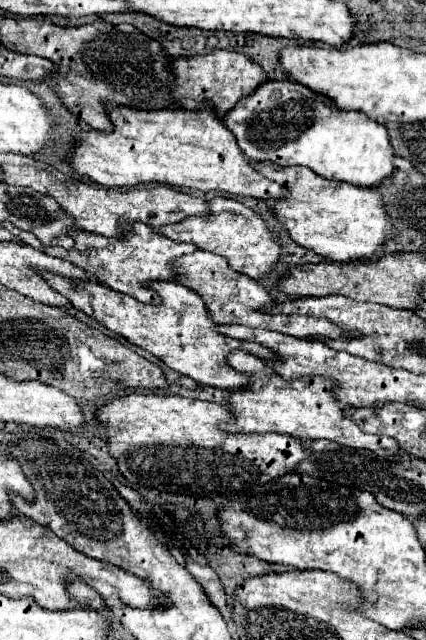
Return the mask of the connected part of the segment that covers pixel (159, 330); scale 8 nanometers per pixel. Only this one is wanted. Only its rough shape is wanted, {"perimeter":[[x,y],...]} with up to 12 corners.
{"perimeter":[[38,272],[76,310],[206,386],[248,382],[226,364],[256,342],[218,334],[196,292],[145,284],[144,304],[98,282]]}

